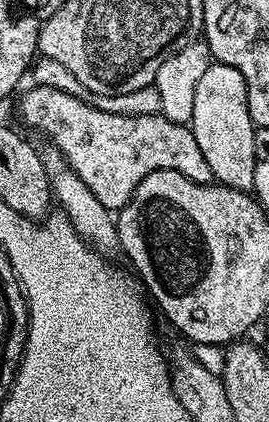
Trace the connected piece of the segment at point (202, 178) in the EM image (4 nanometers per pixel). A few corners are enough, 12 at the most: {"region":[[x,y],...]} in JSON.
{"region":[[28,86],[20,116],[110,210],[154,170],[213,183],[191,127]]}

